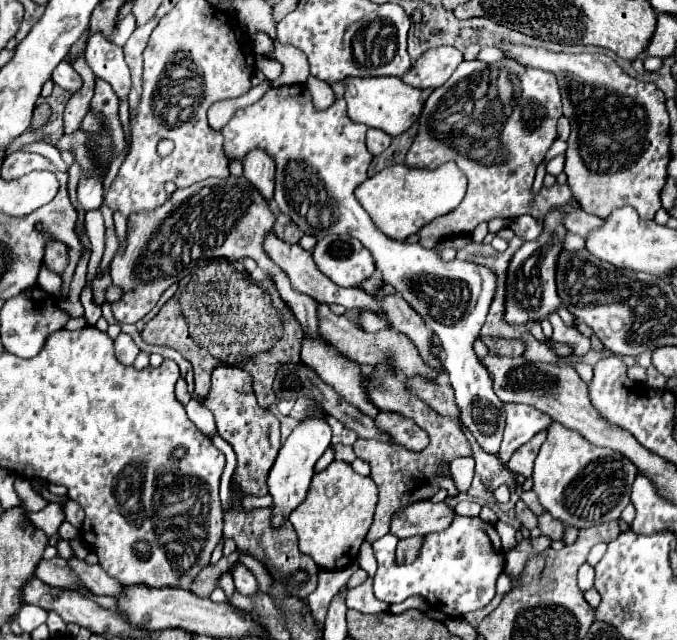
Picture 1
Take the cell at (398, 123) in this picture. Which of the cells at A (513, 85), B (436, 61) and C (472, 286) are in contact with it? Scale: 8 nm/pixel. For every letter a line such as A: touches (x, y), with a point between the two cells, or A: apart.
A: touches (420, 112)
B: touches (410, 85)
C: touches (350, 118)

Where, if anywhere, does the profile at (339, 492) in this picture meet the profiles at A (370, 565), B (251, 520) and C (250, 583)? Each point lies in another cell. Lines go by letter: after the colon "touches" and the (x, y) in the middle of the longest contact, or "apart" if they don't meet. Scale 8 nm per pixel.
A: touches (359, 550)
B: touches (298, 544)
C: apart

